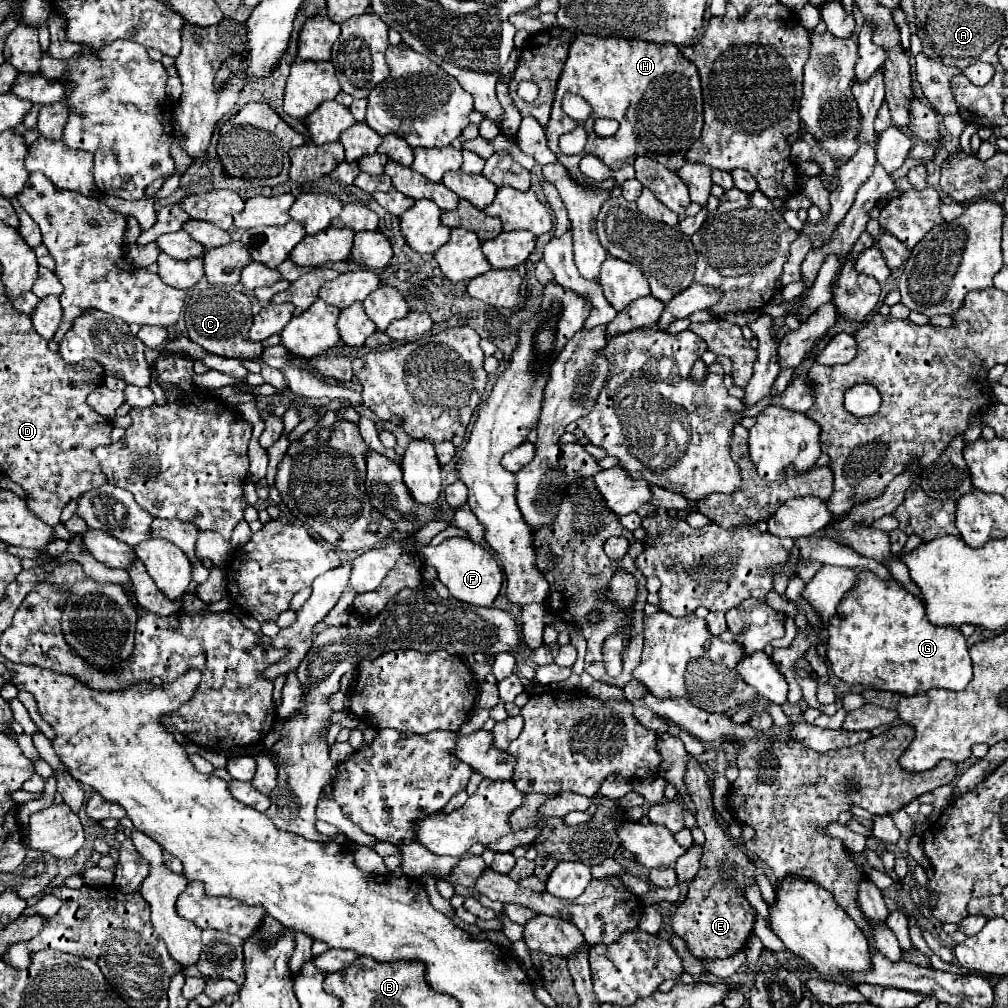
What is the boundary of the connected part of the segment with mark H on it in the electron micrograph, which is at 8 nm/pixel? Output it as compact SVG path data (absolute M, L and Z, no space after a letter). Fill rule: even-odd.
M575 33L569 57L565 61L563 73L557 83L555 103L551 119L545 127L549 149L567 167L571 179L577 183L587 183L587 187L613 189L615 179L605 179L601 183L591 183L579 171L579 161L583 155L599 157L609 169L619 169L623 165L633 165L637 157L653 157L671 169L679 171L685 163L685 153L699 139L703 127L703 97L697 67L687 61L675 45L647 43L641 39L621 39L621 37L595 37ZM565 91L577 93L589 101L593 115L585 123L587 145L579 155L563 155L559 151L559 137L577 127L577 123L561 111L561 97ZM599 117L617 119L621 123L619 131L611 137L599 137L593 125Z

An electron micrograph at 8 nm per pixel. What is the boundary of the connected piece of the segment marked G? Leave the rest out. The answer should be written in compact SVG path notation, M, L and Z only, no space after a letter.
M861 571L857 575L853 589L839 601L839 607L831 617L827 633L829 633L827 659L831 663L831 669L841 681L849 685L863 685L903 695L917 695L933 687L961 691L969 685L973 675L963 633L953 627L931 625L927 621L923 603L915 595L905 591L897 581L893 583L877 579L871 571Z

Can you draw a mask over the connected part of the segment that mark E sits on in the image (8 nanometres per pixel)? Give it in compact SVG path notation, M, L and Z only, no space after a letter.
M691 761L687 765L685 783L697 809L697 827L705 833L705 845L699 873L695 875L695 879L691 879L685 901L675 909L673 931L687 943L689 951L697 959L725 959L727 955L735 955L735 951L741 951L753 933L757 911L747 901L747 887L757 883L755 867L749 855L739 845L735 845L735 841L717 821L711 799L709 775L699 767L697 761Z

